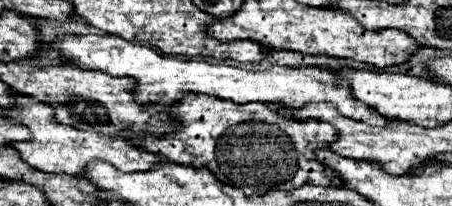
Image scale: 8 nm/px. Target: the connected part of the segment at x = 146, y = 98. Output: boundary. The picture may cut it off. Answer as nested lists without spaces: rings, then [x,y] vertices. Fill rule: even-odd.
[[[67,36],[55,44],[73,64],[83,70],[101,70],[111,76],[131,76],[137,80],[135,98],[139,104],[177,104],[185,92],[209,94],[215,98],[231,100],[235,104],[247,102],[277,102],[287,108],[303,108],[309,102],[331,102],[343,116],[367,122],[367,124],[389,124],[373,108],[365,108],[353,100],[353,92],[345,84],[337,84],[333,70],[325,68],[283,68],[273,66],[265,72],[251,72],[227,64],[209,64],[205,60],[185,60],[177,56],[161,56],[153,48],[127,42],[119,36]]]

